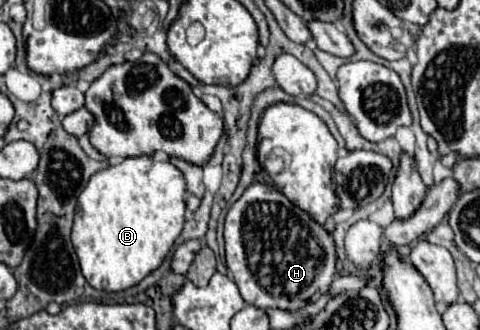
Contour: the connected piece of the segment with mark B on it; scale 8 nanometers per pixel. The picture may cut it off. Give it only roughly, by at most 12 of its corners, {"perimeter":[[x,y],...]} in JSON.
{"perimeter":[[156,154],[94,172],[72,244],[118,292],[182,232],[184,176]]}

